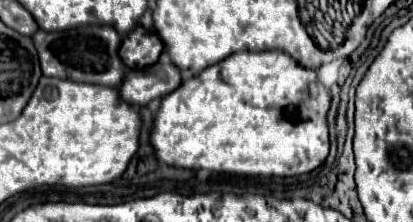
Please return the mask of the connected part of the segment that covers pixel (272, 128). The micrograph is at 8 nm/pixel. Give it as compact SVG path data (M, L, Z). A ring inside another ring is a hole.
M236 52L162 96L150 144L156 160L174 168L204 168L240 176L300 176L316 170L328 156L328 108L330 94L322 86L316 88L316 72L298 66L288 54Z

